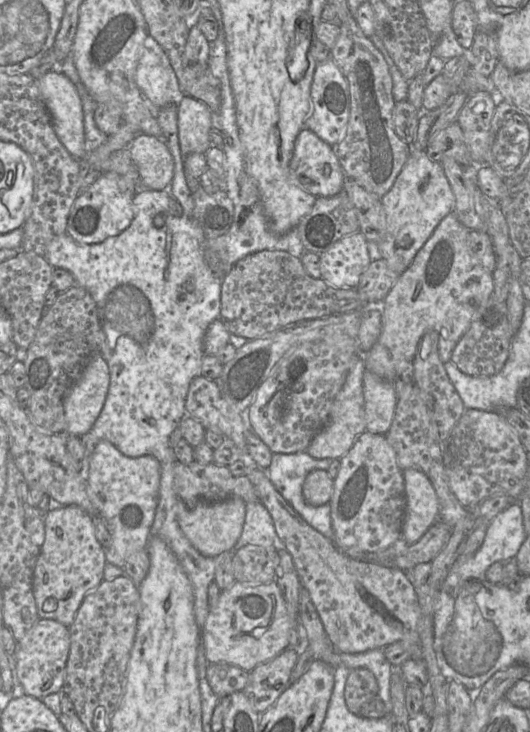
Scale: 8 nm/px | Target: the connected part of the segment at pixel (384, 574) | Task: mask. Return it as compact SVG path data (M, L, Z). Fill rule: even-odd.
M246 468L245 475L237 475L237 476L246 476L251 484L254 487L254 490L260 500L260 502L266 507L268 512L270 513L277 537L280 541L279 545L282 545L291 555L294 566L296 568L296 572L298 574L300 584L309 592L309 596L313 605L315 606L319 617L322 621L323 627L333 644L334 648L338 652L342 653L361 653L372 649L383 649L387 645L394 643L396 641L403 640L409 643L409 651L411 653L411 658L421 660L422 657L422 648L421 648L421 640L418 633L418 622L420 618L420 606L418 601L418 596L415 587L410 581L407 573L403 570L392 568L385 566L383 564L375 563L375 562L367 562L362 560L357 560L347 556L342 550L340 550L334 543L333 540L321 534L319 531L310 526L291 506L291 504L285 500L285 498L277 491L272 482L269 480L266 470L262 468Z

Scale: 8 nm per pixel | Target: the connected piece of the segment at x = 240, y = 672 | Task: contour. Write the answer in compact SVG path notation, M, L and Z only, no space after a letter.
M208 662L206 679L218 697L227 697L243 691L249 681L249 672L226 662Z

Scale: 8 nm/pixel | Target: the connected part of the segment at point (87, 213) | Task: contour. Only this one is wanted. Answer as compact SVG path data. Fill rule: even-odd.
M103 173L75 199L67 221L66 232L83 244L96 244L123 232L134 217L132 199L136 192L127 187L126 181L115 173Z

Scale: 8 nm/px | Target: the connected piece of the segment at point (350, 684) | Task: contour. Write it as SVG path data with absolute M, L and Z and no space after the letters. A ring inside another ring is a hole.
M365 668L349 672L344 689L346 706L350 712L359 715L364 703L377 696L378 685L373 673Z

